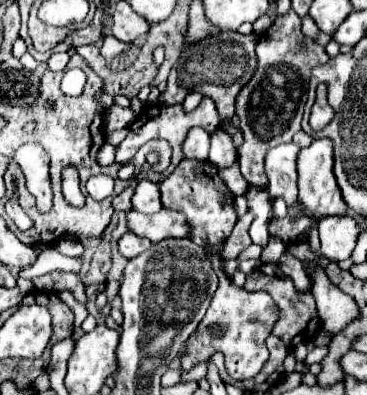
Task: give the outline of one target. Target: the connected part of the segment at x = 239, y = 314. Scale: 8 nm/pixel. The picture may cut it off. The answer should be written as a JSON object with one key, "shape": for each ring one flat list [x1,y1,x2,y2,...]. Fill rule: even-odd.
{"shape":[[206,249,208,259,212,261,214,271,218,273,220,285,214,293,214,299,210,303,208,313,204,315,198,329,190,335,186,345,186,355,180,359,182,369,190,369,200,361,206,361,206,357,214,355,214,351,224,353,226,357,226,371,232,379,252,379,260,373,264,363,268,361,268,349,266,339,274,329,274,321,278,319,278,305,274,305,272,297,264,291,248,293,242,287,236,287,224,273,222,273,222,261,216,253]]}

